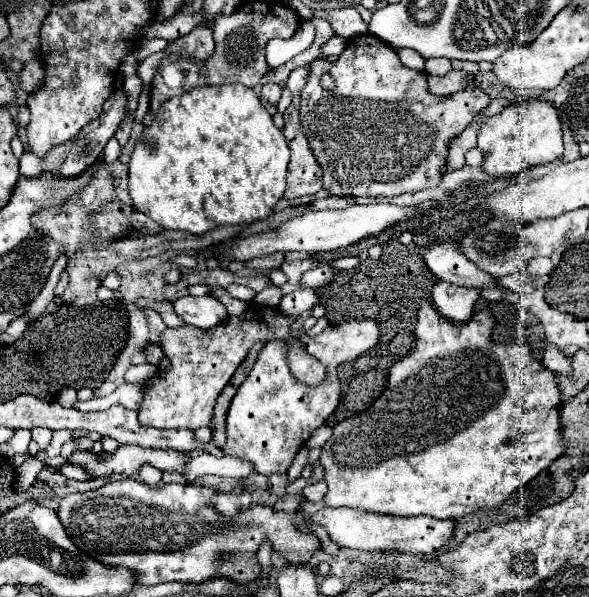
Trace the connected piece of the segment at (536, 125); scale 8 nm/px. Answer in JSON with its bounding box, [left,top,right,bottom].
[478,99,562,177]

